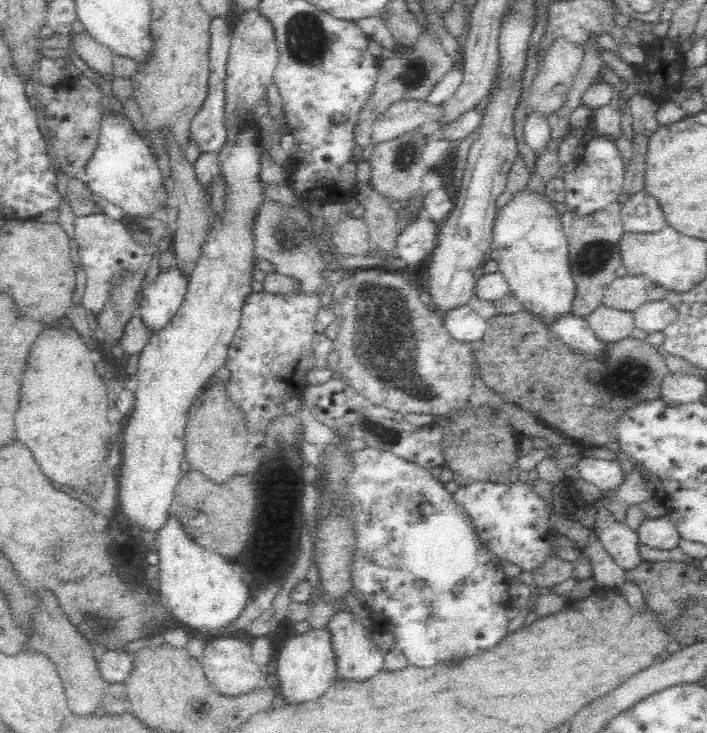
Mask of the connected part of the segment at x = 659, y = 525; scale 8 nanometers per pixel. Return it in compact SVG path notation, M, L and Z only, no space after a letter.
M667 515L656 519L645 520L636 530L639 542L650 548L670 550L677 546L681 534Z

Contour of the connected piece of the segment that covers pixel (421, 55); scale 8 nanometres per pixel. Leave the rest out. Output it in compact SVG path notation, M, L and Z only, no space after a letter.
M422 27L418 38L412 46L397 46L394 56L390 58L378 57L378 74L374 92L362 106L357 126L354 127L354 137L357 146L364 149L372 143L372 124L376 118L396 100L414 99L425 100L432 92L436 83L456 66L456 62L440 45L440 40L433 31Z

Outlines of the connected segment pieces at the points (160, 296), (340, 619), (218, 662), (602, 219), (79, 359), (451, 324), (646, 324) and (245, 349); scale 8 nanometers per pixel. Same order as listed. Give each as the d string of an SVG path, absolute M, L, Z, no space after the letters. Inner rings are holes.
M174 266L160 271L151 284L143 286L140 316L144 324L156 332L178 312L187 293L190 275L181 269Z
M342 610L328 622L326 628L330 628L334 635L340 679L364 681L385 671L384 654L377 650L364 626L355 620L353 614Z
M218 636L218 638L210 639L204 650L202 666L206 672L208 682L226 696L238 696L238 694L246 694L252 692L256 686L259 686L260 668L256 666L256 662L252 660L252 652L250 651L250 644L246 644L244 640L238 638L225 638Z
M614 200L604 209L591 212L588 216L578 217L570 212L560 215L562 232L569 244L570 271L576 285L573 302L573 315L586 318L586 314L594 312L603 298L607 286L617 277L617 269L622 266L618 240L623 234L621 204Z
M46 326L28 354L28 368L20 384L20 404L16 410L16 438L30 446L34 458L38 458L38 464L42 466L42 472L56 484L88 490L88 494L98 494L104 486L100 464L104 464L102 456L106 448L106 438L114 434L115 430L113 414L106 397L108 388L96 372L94 364L92 351L72 326Z
M468 305L453 308L442 314L442 320L446 331L453 339L476 346L481 342L488 328L487 319L476 314Z
M664 299L643 302L633 313L634 328L640 336L664 330L675 316L674 307Z
M266 290L260 292L252 291L241 312L241 321L234 335L233 341L229 344L225 368L232 372L227 380L230 398L246 410L246 416L252 418L254 428L266 432L271 419L279 417L283 410L280 408L282 400L289 396L302 396L302 386L306 385L303 375L306 370L316 367L310 342L315 332L315 316L320 308L320 298L324 292L312 290L311 292L296 292L288 294L272 294Z

